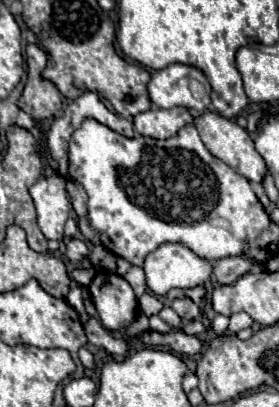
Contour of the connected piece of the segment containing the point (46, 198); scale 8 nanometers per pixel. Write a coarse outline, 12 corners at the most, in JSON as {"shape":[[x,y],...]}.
{"shape":[[40,178],[30,194],[48,240],[64,238],[66,178]]}

